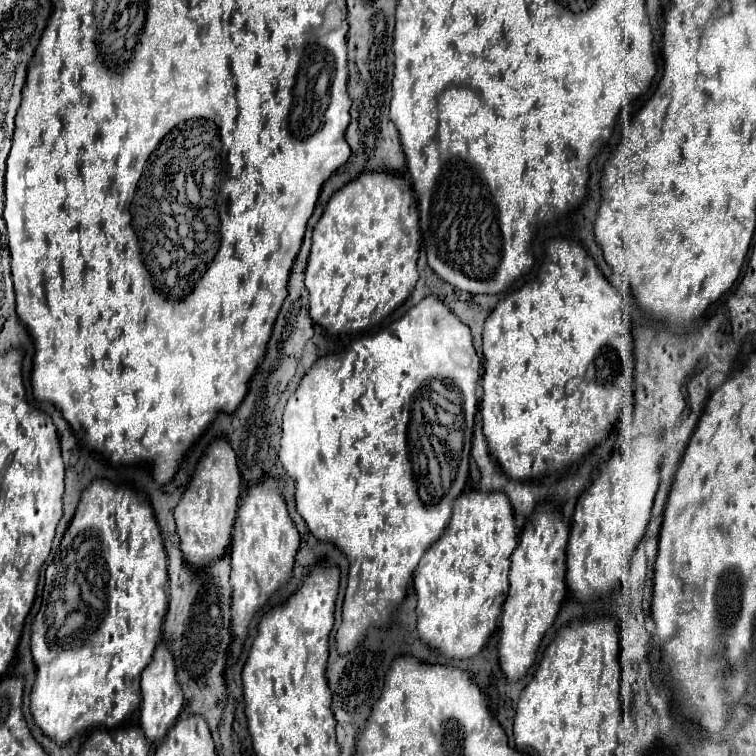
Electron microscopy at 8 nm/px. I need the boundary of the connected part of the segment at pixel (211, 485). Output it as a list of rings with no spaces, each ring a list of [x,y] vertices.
[[[216,439],[202,455],[188,489],[184,491],[180,503],[174,509],[176,529],[180,537],[180,551],[188,565],[196,569],[210,567],[218,557],[222,557],[228,551],[240,493],[242,493],[242,479],[236,465],[234,449],[226,439]]]

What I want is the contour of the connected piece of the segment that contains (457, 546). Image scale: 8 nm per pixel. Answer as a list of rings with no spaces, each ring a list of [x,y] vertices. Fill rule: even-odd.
[[[468,491],[454,501],[448,527],[440,539],[426,549],[414,573],[414,589],[418,595],[418,635],[424,645],[438,649],[438,653],[444,653],[452,659],[468,659],[480,653],[490,635],[498,629],[508,591],[508,559],[516,545],[518,535],[514,527],[514,513],[506,495]]]

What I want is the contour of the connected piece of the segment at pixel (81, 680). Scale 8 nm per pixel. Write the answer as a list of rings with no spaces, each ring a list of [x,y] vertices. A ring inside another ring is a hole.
[[[96,479],[92,485],[82,493],[76,515],[54,555],[54,563],[46,567],[46,583],[44,583],[44,601],[42,607],[32,623],[32,655],[36,663],[36,681],[32,685],[32,695],[30,695],[30,711],[36,721],[36,725],[42,729],[46,737],[50,737],[58,745],[68,745],[76,735],[92,731],[92,729],[112,729],[118,727],[122,721],[126,721],[138,707],[140,707],[140,673],[144,667],[150,663],[154,649],[158,641],[162,639],[162,623],[168,607],[168,597],[166,597],[166,551],[164,543],[160,537],[158,523],[154,519],[154,511],[146,495],[138,489],[127,486],[114,485],[108,479]]]

